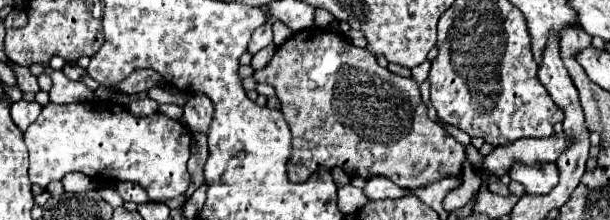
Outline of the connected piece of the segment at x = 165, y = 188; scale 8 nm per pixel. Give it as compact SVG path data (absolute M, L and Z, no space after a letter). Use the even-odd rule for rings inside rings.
M83 102L63 106L47 104L43 106L37 122L25 130L25 144L29 148L29 180L41 188L45 188L49 182L61 180L69 172L81 172L89 178L103 176L119 182L135 182L145 188L153 202L165 202L185 194L191 182L187 172L191 134L181 122L171 120L161 112L137 118L117 102Z

